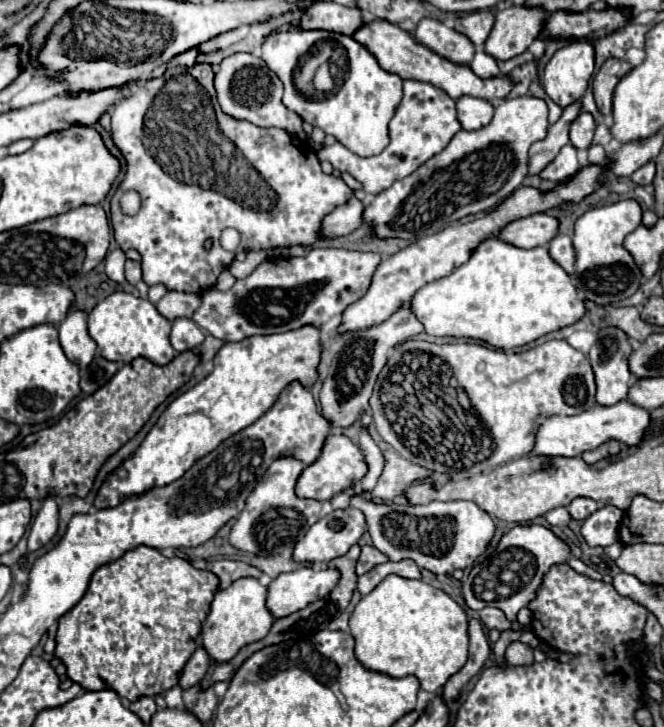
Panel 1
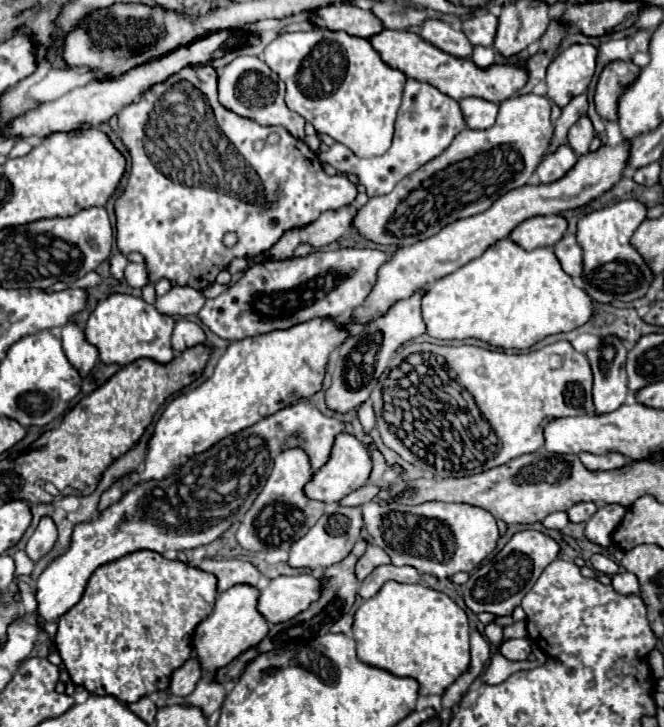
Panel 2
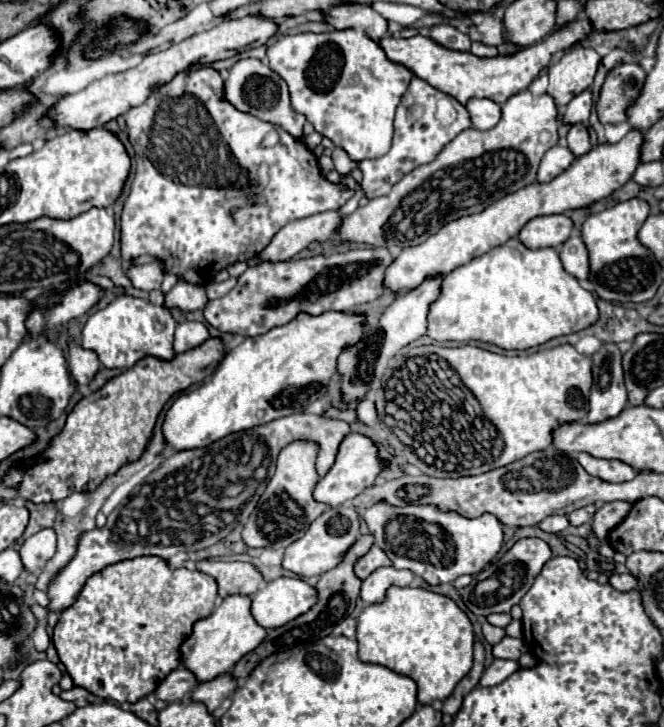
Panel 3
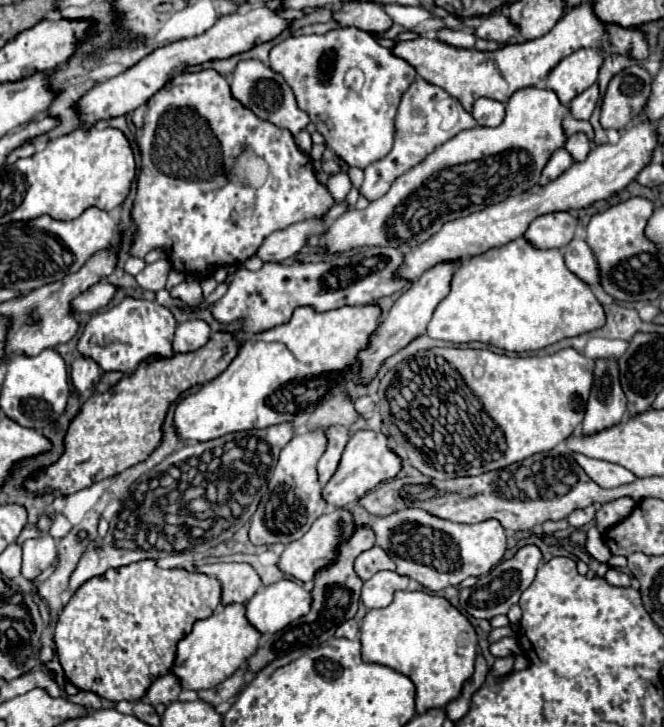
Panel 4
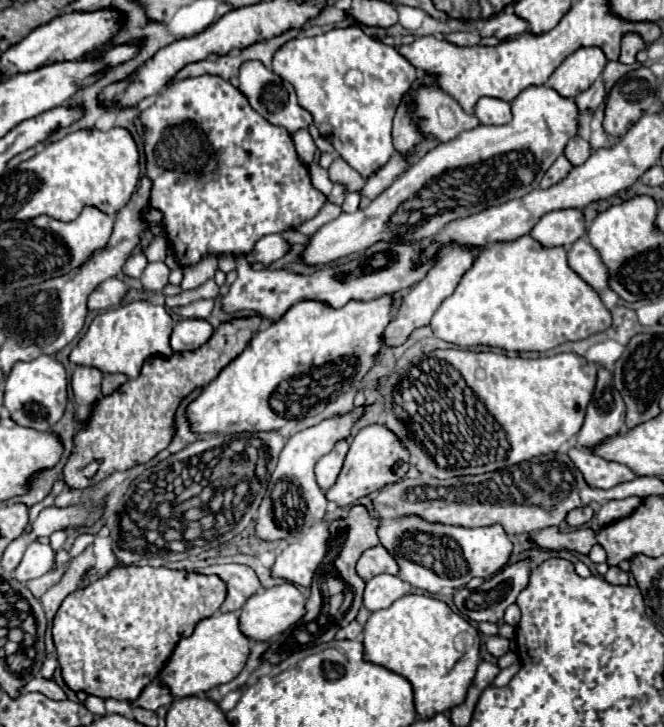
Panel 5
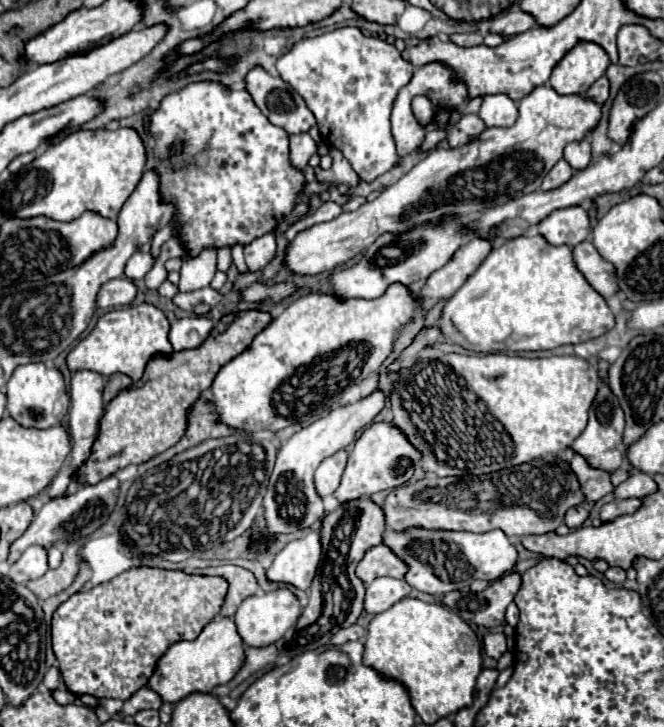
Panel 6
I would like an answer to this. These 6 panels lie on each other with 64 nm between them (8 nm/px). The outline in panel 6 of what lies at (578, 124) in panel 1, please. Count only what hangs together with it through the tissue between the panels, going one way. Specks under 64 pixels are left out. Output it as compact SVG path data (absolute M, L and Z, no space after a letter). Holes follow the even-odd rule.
M580 140L580 142L570 142L564 148L564 160L574 168L574 170L582 170L592 162L592 152L590 152L590 142L588 140Z

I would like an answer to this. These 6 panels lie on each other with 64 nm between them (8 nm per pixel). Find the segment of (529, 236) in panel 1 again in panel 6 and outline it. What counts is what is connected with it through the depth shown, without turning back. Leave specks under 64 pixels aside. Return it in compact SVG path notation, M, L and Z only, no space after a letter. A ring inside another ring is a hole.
M570 206L570 208L560 208L558 212L552 212L538 224L538 234L544 236L548 244L566 244L566 246L576 246L578 242L586 240L588 230L590 230L590 220L588 212L580 206Z

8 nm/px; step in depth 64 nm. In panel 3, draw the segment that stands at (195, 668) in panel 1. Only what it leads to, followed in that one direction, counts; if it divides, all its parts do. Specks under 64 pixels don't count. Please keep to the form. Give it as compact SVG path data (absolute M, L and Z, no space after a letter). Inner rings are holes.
M180 666L180 668L172 670L172 672L158 684L156 696L158 696L160 700L164 700L164 702L178 702L178 700L182 700L190 690L194 690L196 686L198 686L196 676L194 676L188 668Z

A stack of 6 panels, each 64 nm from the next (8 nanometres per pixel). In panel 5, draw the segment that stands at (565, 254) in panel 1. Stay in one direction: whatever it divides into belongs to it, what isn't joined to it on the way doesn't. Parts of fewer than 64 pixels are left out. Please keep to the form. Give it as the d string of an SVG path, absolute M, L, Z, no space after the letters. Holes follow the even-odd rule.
M578 238L568 248L568 264L594 290L600 292L608 288L608 270L586 238Z

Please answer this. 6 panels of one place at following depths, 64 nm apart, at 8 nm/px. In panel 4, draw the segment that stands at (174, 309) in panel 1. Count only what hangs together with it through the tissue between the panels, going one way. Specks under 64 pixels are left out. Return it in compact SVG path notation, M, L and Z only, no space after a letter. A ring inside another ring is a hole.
M188 280L180 282L178 286L174 286L174 288L170 290L170 296L182 300L186 306L192 306L192 308L204 302L204 294L202 294L200 284L198 284L198 282L188 282Z

